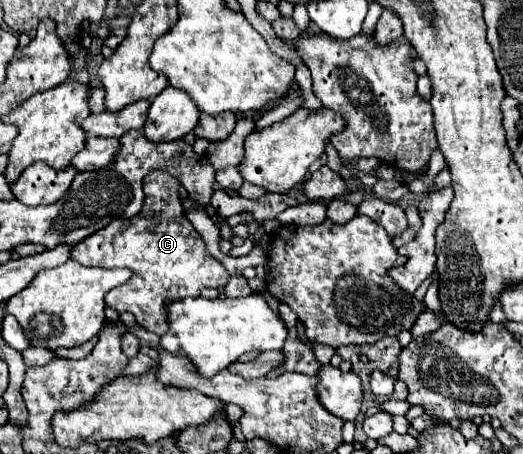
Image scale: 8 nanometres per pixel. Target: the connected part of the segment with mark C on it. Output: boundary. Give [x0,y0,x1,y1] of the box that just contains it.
[72,170,228,336]

